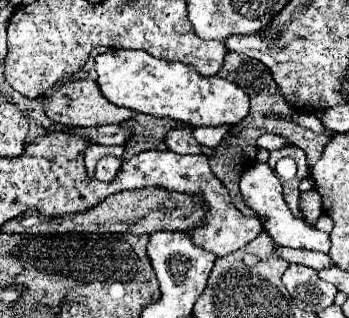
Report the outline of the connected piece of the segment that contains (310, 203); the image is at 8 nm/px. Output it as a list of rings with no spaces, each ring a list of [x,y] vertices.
[[[308,190],[300,194],[300,208],[304,212],[304,218],[308,224],[314,224],[318,220],[318,216],[322,214],[322,202],[320,202],[320,194],[316,190]]]

